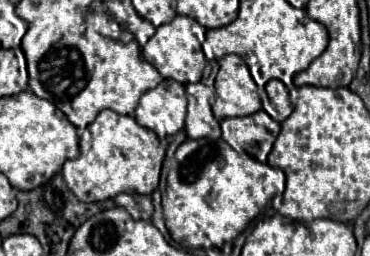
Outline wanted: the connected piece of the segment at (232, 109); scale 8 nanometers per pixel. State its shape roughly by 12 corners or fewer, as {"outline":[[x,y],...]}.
{"outline":[[224,55],[215,79],[214,116],[260,111],[258,86],[244,59]]}

